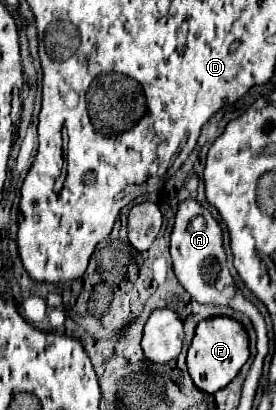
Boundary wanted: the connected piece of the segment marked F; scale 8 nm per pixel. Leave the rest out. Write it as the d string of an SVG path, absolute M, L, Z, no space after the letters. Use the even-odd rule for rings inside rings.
M231 317L203 319L197 325L195 337L187 351L189 375L191 375L193 383L205 393L215 393L215 391L227 387L237 377L237 373L241 371L241 367L245 365L247 359L249 359L247 331L243 329L243 325L239 321L235 321Z

